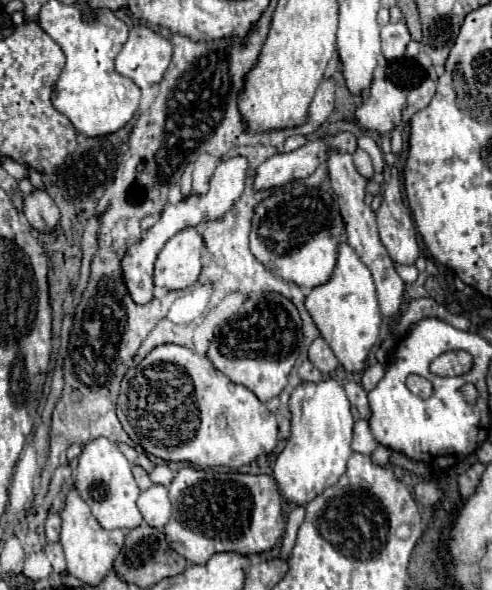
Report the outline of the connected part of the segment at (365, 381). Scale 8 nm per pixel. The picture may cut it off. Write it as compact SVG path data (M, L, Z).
M374 364L374 366L368 366L362 374L362 386L364 390L372 390L384 376L384 370L386 370L386 364Z

